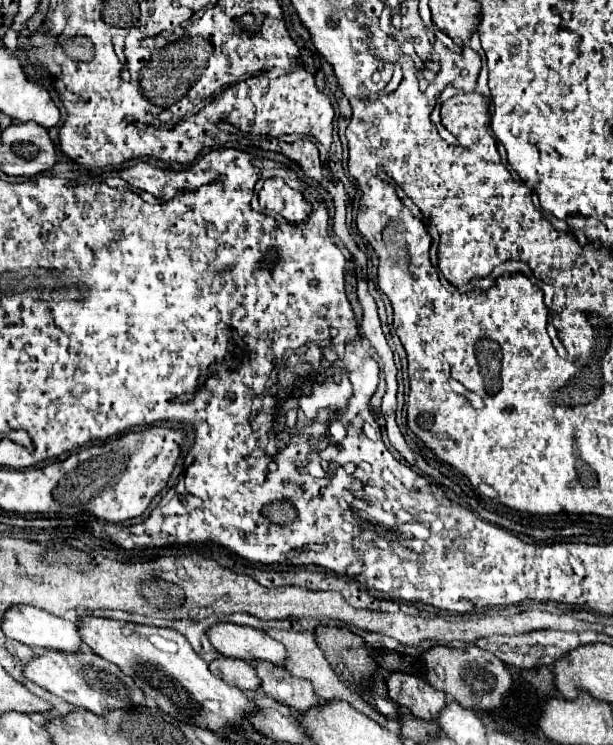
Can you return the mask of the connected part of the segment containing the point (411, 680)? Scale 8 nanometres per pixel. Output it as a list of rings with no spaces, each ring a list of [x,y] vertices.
[[[394,671],[388,675],[386,685],[390,699],[420,719],[436,719],[446,705],[446,695],[416,675]]]

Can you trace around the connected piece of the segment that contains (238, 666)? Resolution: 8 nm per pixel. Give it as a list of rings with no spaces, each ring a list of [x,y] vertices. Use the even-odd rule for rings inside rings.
[[[220,655],[210,663],[210,671],[224,679],[228,685],[234,685],[242,691],[252,691],[260,687],[260,679],[256,677],[254,667],[242,659]]]

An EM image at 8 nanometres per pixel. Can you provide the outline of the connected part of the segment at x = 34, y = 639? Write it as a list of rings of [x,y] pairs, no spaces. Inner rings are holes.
[[[14,605],[10,609],[6,609],[6,613],[2,615],[2,631],[6,637],[16,639],[24,645],[30,645],[36,651],[42,649],[56,649],[56,651],[80,651],[84,649],[84,643],[80,639],[78,627],[72,621],[66,621],[62,617],[56,617],[52,613],[46,613],[42,609],[30,607],[30,605]]]

